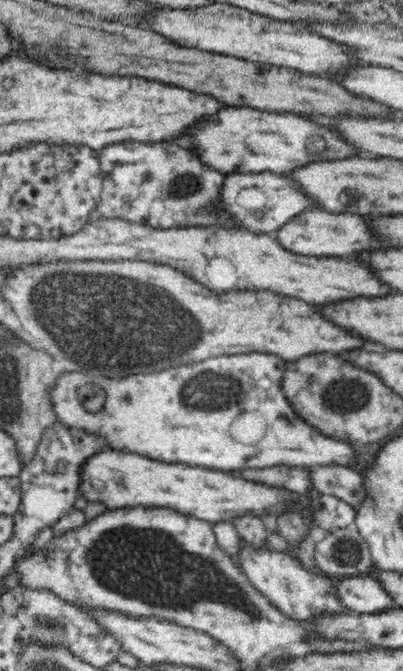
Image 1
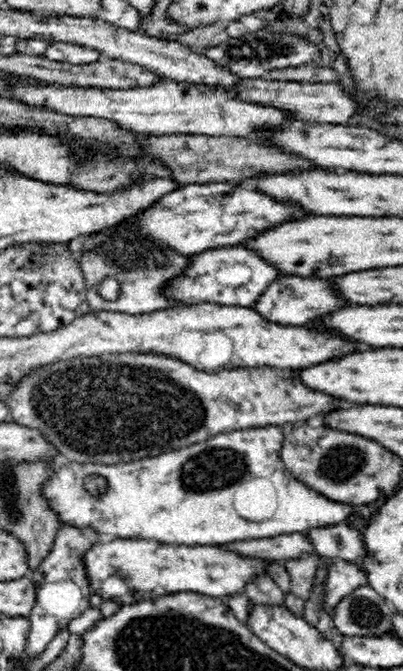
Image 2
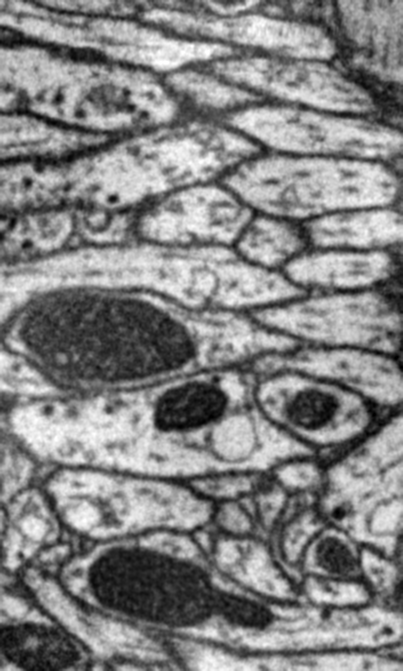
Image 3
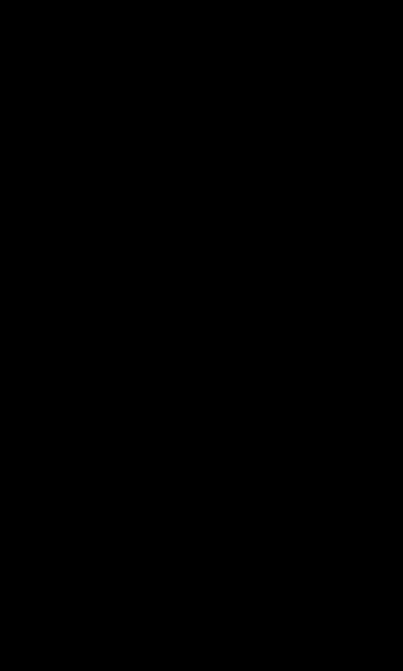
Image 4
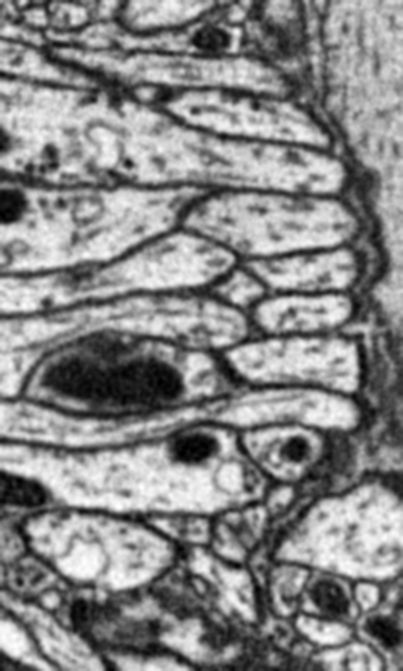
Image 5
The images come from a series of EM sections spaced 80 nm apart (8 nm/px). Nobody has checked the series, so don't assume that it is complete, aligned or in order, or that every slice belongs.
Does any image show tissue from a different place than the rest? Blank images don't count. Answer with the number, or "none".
none

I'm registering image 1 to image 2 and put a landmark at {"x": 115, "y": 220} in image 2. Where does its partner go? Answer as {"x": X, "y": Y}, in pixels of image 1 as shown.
{"x": 141, "y": 133}

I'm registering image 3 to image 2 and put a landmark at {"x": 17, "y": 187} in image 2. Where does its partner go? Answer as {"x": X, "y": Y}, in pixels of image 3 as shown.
{"x": 9, "y": 113}

